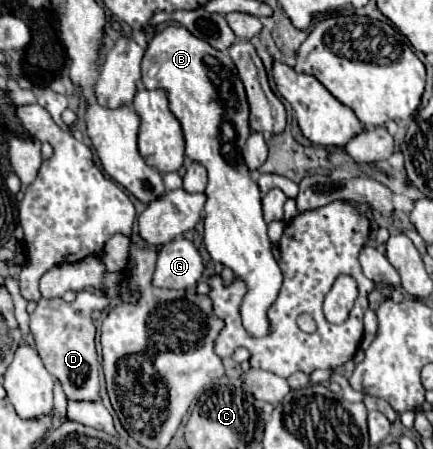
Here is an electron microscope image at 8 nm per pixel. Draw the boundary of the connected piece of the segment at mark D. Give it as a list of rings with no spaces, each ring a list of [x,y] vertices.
[[[80,291],[72,303],[66,303],[62,299],[52,299],[52,301],[50,299],[40,299],[36,311],[30,315],[30,331],[32,331],[32,337],[34,337],[34,349],[40,353],[40,359],[44,363],[44,367],[48,369],[48,373],[52,373],[60,381],[68,401],[94,401],[94,403],[102,401],[100,379],[98,379],[100,363],[98,363],[96,347],[94,347],[96,327],[94,327],[90,315],[92,315],[92,311],[104,309],[104,307],[108,307],[108,297],[92,293],[92,291]]]

